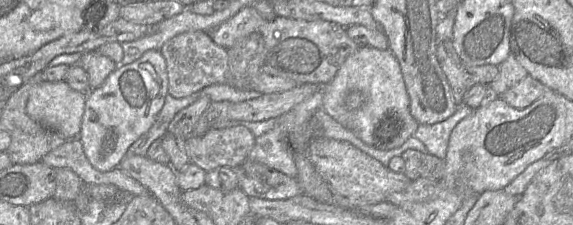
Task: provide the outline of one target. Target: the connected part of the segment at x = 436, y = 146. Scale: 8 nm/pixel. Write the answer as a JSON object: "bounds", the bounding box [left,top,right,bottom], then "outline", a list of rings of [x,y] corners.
{"bounds":[413,105,472,160],"outline":[[[460,105],[455,113],[444,121],[432,125],[419,125],[413,137],[416,137],[425,145],[428,154],[444,160],[452,130],[459,122],[468,117],[472,111],[471,108]]]}

